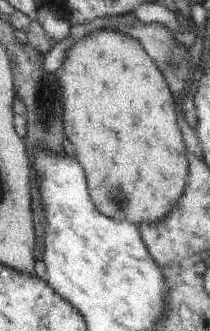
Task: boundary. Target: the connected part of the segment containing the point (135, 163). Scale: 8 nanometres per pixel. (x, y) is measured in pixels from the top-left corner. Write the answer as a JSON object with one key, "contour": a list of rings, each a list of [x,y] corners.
{"contour":[[[101,29],[89,33],[84,39],[73,43],[73,46],[66,51],[65,61],[57,71],[60,73],[59,85],[63,89],[63,130],[65,137],[73,143],[73,147],[77,149],[77,162],[81,163],[81,167],[87,173],[87,184],[90,199],[93,201],[95,208],[106,217],[117,221],[127,221],[139,226],[142,223],[157,223],[167,217],[167,213],[171,213],[171,209],[175,205],[179,205],[179,199],[183,197],[185,185],[187,185],[187,177],[189,173],[189,163],[185,161],[185,143],[181,139],[181,131],[177,125],[177,111],[175,111],[175,103],[173,103],[173,95],[169,91],[164,75],[151,61],[149,55],[143,50],[139,41],[119,33],[119,31],[111,31],[110,29]]]}

